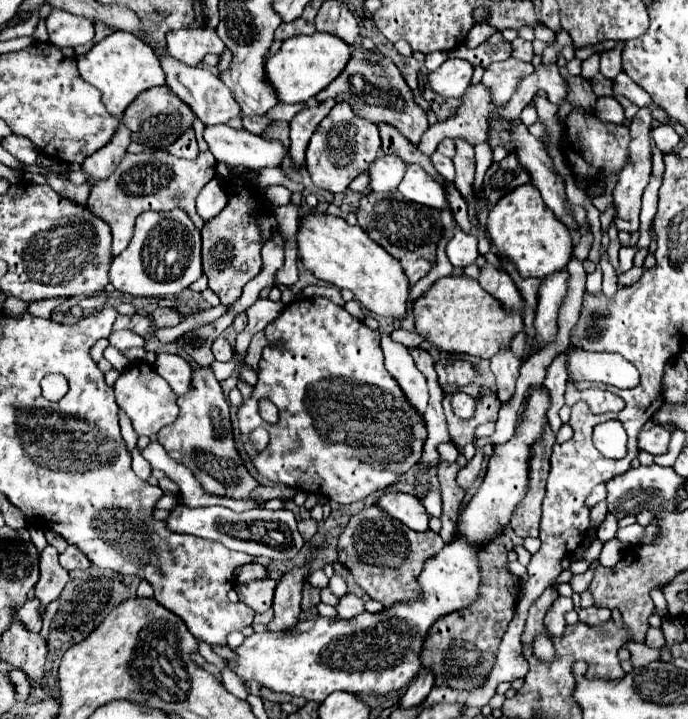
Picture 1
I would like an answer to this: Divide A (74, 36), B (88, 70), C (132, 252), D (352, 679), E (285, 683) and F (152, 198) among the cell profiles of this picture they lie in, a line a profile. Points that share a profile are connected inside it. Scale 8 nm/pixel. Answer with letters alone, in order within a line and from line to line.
A
B
C
D E
F

